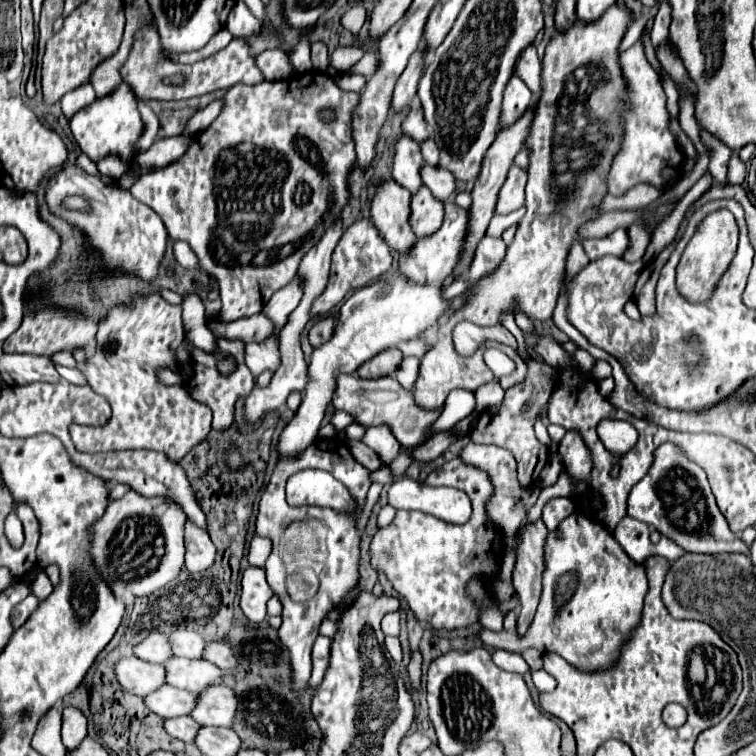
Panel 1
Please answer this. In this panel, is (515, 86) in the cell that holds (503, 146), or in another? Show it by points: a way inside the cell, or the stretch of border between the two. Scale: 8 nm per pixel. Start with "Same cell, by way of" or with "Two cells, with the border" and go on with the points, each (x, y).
Two cells, with the border (501, 129), (506, 129), (508, 126), (515, 124), (515, 121), (518, 121), (519, 117), (522, 117), (523, 113), (526, 112), (534, 98)

